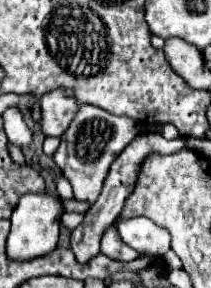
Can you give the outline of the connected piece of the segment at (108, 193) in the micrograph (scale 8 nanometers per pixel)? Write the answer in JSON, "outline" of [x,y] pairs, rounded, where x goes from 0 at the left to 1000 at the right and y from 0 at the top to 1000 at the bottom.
{"outline":[[[749,458],[701,465],[701,472],[635,479],[635,486],[578,521],[578,535],[531,563],[531,576],[521,576],[521,590],[512,590],[512,611],[493,618],[483,674],[474,674],[455,701],[427,715],[427,729],[398,743],[398,771],[341,799],[332,868],[351,875],[360,903],[370,903],[379,917],[427,910],[427,903],[474,875],[474,833],[483,833],[493,806],[550,771],[559,743],[578,736],[578,715],[588,715],[597,681],[607,681],[616,660],[635,660],[635,646],[645,646],[645,618],[654,618],[654,590],[664,590],[673,556],[682,556],[711,528],[825,535],[825,528],[853,528],[853,521],[891,521],[882,479],[844,472],[844,479],[825,479],[825,486],[787,486],[787,479],[768,479]]]}

